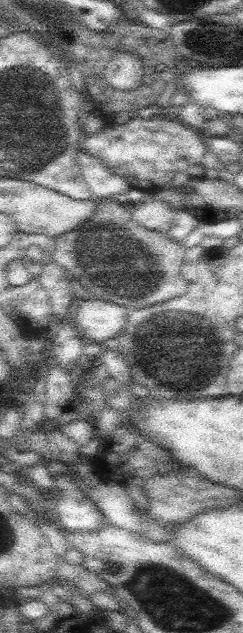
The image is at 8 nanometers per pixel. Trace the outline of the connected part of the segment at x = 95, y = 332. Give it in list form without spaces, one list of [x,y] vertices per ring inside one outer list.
[[[84,300],[74,314],[77,330],[89,342],[102,343],[124,331],[128,311],[107,300]]]

